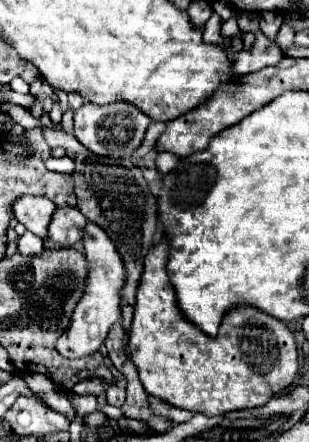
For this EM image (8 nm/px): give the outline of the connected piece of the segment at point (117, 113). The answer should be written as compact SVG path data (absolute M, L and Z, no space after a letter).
M85 102L75 112L75 132L73 134L87 150L91 150L97 156L129 158L131 152L141 146L149 124L151 124L151 118L127 102L115 102L115 104L105 104L105 106L95 106L91 102Z

